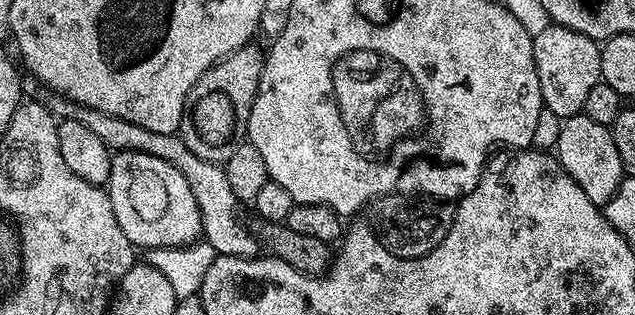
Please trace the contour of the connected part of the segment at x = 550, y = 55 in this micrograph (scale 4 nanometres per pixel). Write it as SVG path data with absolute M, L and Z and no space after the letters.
M556 24L547 26L545 32L534 35L531 43L546 113L556 114L556 119L559 120L583 113L589 88L601 81L600 43L581 32Z

